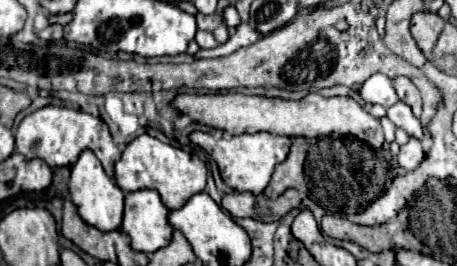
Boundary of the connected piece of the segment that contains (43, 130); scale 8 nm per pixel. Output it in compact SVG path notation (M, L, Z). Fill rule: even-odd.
M44 106L24 116L16 130L16 152L24 154L26 158L42 158L50 168L72 166L86 148L98 156L106 174L114 178L114 164L120 160L120 148L114 144L106 122L98 116L66 106Z

